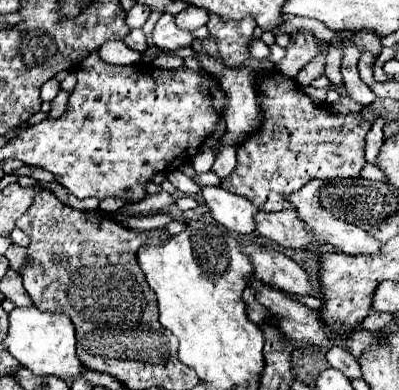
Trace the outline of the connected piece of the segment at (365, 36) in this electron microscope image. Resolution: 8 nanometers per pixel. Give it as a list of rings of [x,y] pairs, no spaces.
[[[357,31],[353,43],[361,49],[361,51],[371,51],[373,57],[379,57],[381,53],[381,37],[375,35],[375,31]]]

